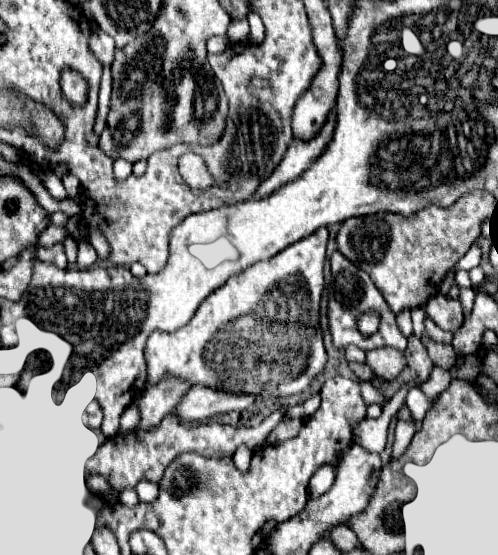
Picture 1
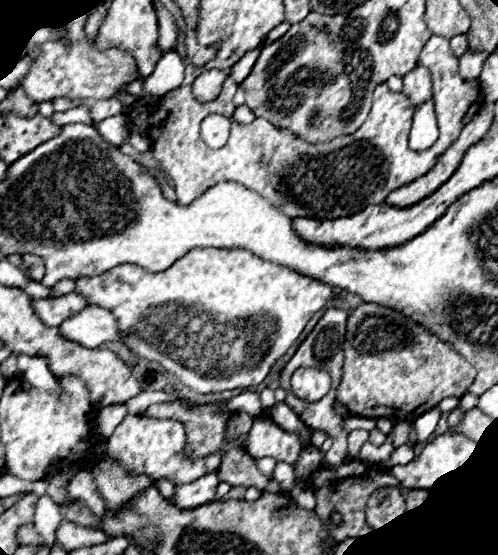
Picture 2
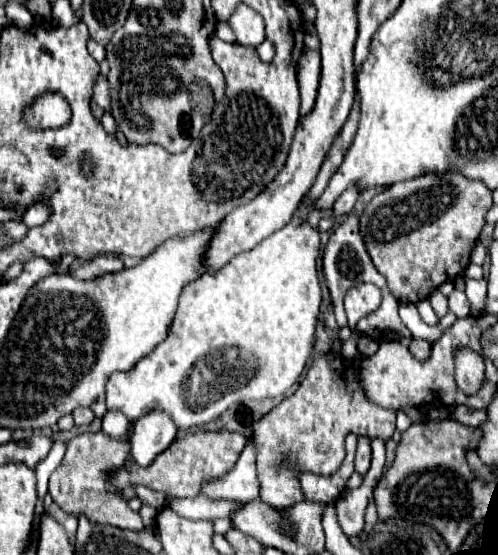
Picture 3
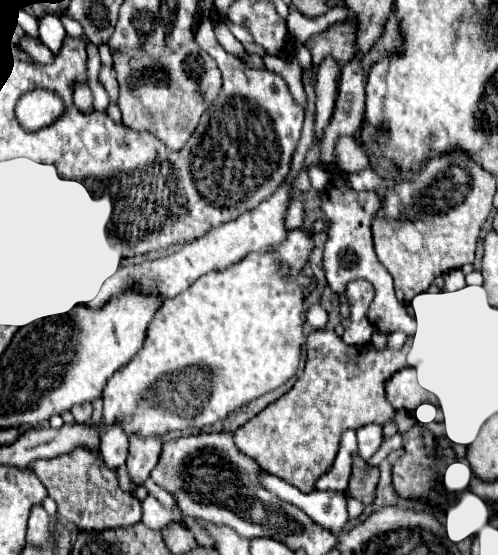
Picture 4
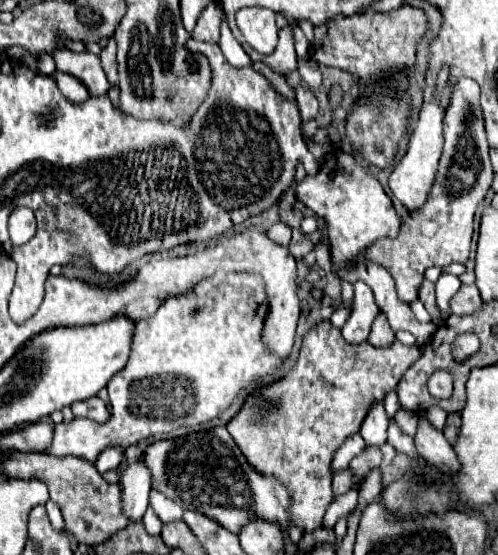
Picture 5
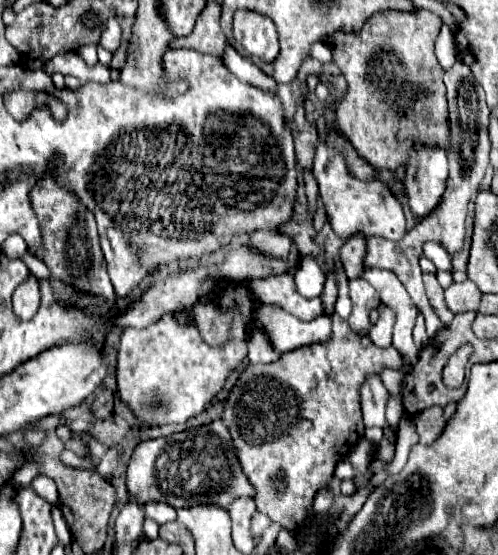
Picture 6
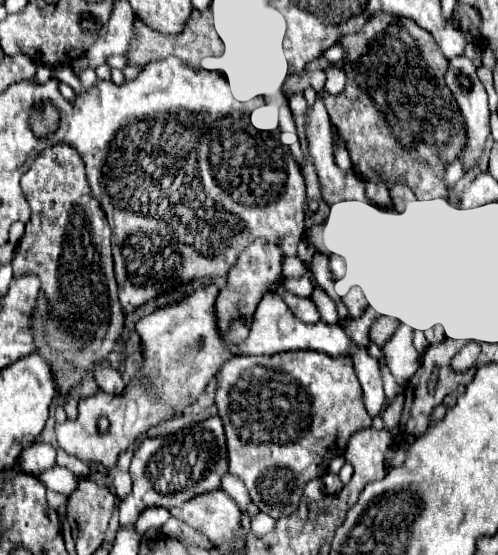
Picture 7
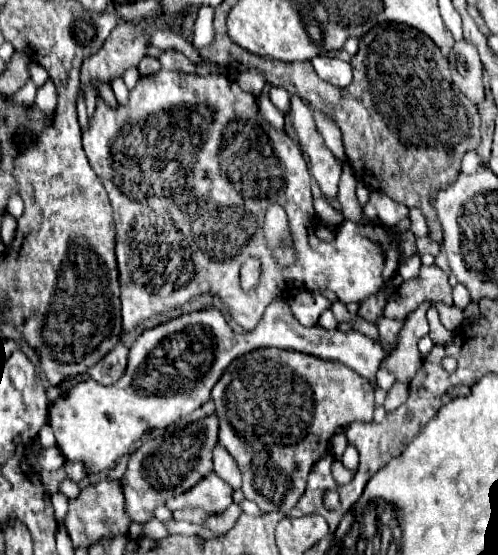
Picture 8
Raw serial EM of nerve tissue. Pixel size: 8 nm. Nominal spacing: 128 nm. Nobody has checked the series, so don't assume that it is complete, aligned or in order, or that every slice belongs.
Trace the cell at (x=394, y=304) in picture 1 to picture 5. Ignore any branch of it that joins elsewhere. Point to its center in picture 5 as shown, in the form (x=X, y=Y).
(x=441, y=231)

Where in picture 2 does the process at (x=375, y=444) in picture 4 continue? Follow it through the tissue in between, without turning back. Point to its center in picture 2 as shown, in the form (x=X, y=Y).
(x=201, y=492)

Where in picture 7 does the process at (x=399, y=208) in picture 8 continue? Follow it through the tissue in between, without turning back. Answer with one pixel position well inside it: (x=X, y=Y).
(x=377, y=193)

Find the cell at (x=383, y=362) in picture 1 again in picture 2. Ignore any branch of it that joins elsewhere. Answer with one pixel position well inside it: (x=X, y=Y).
(x=282, y=413)

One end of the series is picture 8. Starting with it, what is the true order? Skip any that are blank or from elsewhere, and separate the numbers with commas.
8, 7, 6, 5, 4, 3, 2, 1

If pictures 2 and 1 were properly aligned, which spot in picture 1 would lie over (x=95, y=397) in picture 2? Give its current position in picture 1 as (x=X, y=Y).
(x=219, y=470)

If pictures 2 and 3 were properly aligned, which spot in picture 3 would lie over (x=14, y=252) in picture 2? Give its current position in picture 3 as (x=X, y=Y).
(x=61, y=420)

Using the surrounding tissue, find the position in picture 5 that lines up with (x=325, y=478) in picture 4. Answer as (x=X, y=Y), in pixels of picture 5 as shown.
(x=325, y=478)

